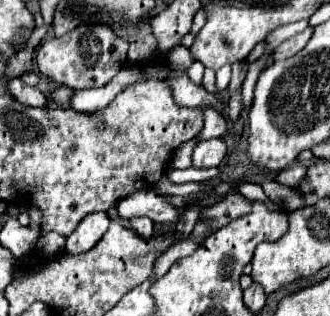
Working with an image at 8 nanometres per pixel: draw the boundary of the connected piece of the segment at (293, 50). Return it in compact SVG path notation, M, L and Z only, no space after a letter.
M307 27L303 33L297 33L297 35L293 35L291 39L283 41L283 43L273 51L273 59L275 59L275 61L283 61L283 59L289 59L289 57L297 55L297 53L303 49L303 45L307 45L307 41L309 41L311 35L313 35L313 27Z

